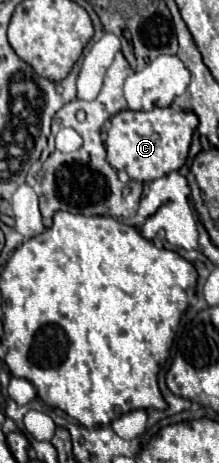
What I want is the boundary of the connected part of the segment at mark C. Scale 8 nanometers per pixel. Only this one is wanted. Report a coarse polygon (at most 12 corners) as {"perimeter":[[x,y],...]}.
{"perimeter":[[122,110],[106,132],[112,168],[156,180],[184,166],[194,112]]}

